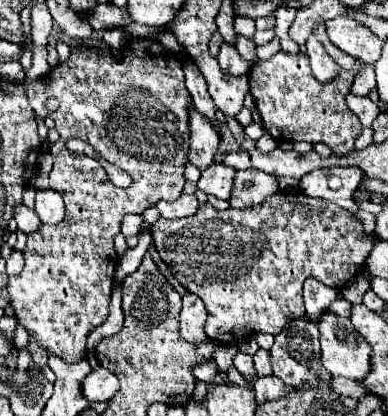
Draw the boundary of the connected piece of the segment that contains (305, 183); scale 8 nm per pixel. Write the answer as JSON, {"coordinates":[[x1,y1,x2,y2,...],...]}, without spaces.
{"coordinates":[[356,167,320,169,320,171,310,171,300,179,298,191,306,193,308,197,320,197,332,201,344,209,356,209,354,191,358,189,360,179,362,173]]}

